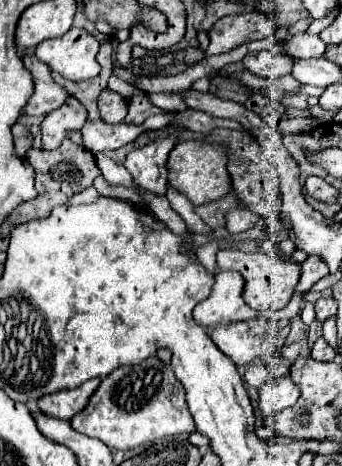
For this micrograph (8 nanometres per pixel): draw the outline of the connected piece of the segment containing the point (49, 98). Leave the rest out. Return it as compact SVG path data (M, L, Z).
M33 52L23 56L23 64L35 78L35 92L33 92L31 100L25 106L25 114L29 114L29 116L45 116L51 110L65 104L65 100L71 94L51 78L51 70L49 70L47 64L37 60L37 56Z

